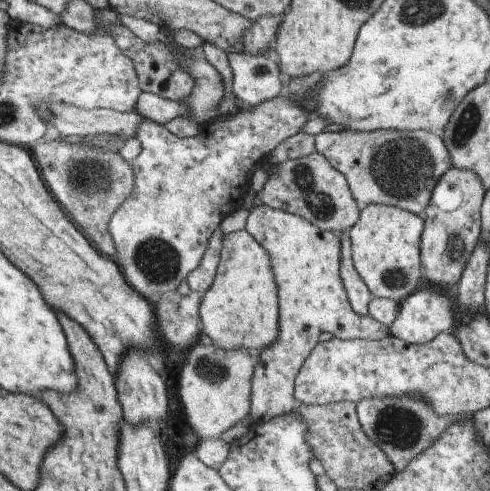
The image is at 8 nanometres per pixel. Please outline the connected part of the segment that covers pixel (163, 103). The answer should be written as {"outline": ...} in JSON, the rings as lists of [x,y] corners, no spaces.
{"outline":[[[143,90],[139,94],[139,100],[137,100],[135,109],[148,120],[161,125],[165,124],[165,122],[171,122],[177,116],[186,116],[188,113],[184,100],[183,102],[169,100],[155,93]]]}

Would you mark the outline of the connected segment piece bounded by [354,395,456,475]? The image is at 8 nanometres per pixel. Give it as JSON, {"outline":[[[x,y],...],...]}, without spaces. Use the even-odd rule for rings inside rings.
{"outline":[[[413,395],[367,397],[354,405],[361,430],[387,457],[395,475],[419,453],[430,447],[448,425],[456,420],[456,416],[452,414],[438,415],[425,399]]]}

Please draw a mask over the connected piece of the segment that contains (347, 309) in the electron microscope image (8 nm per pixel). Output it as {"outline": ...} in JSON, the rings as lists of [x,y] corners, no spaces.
{"outline":[[[265,204],[249,212],[245,228],[268,251],[276,283],[281,286],[281,342],[259,354],[261,358],[252,380],[250,417],[258,423],[268,423],[297,408],[299,370],[315,348],[320,332],[338,339],[368,341],[378,341],[389,332],[368,314],[357,315],[352,309],[340,279],[340,238],[337,234],[317,228],[297,214]]]}

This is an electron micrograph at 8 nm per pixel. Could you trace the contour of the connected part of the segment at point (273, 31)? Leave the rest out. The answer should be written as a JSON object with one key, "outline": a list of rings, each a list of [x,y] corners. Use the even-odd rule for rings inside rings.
{"outline":[[[265,16],[253,21],[252,28],[244,34],[242,43],[246,46],[245,53],[261,55],[273,46],[283,17]]]}

